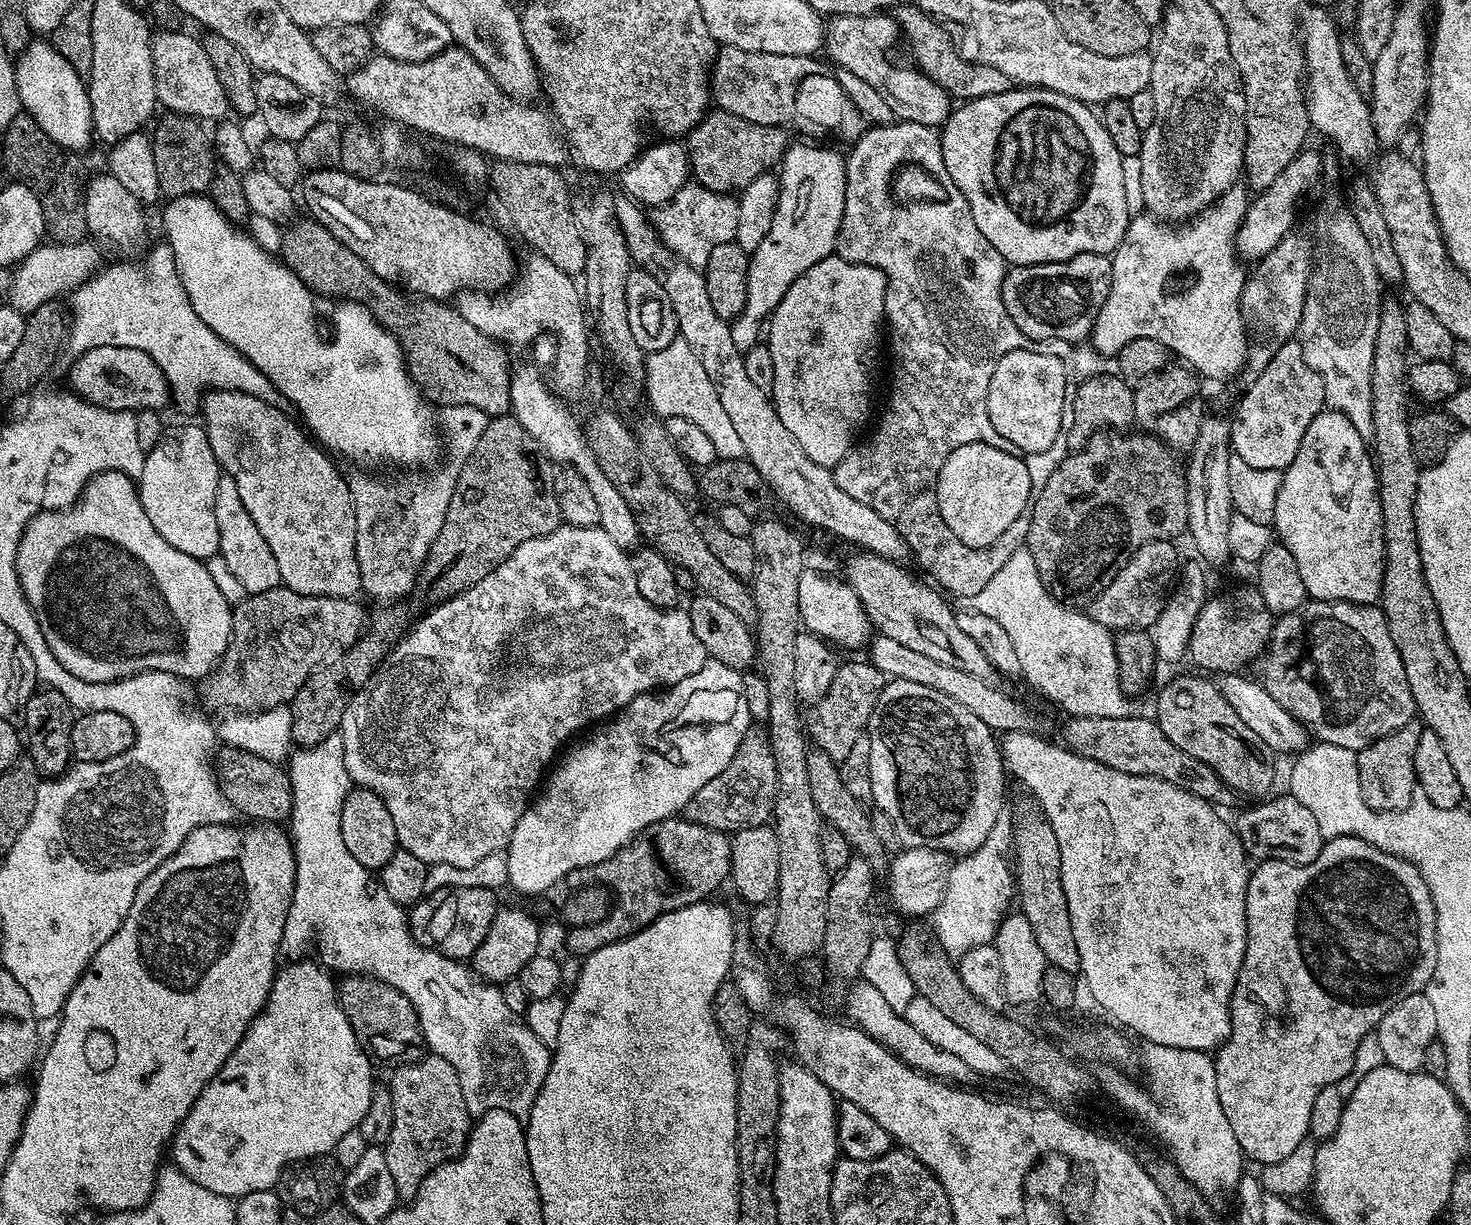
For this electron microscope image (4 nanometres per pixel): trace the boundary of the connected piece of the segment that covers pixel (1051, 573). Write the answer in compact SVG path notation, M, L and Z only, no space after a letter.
M1105 430L1088 437L1082 450L1076 451L1065 456L1063 462L1051 469L1052 473L1044 476L1044 485L1026 526L1028 553L1034 558L1034 566L1038 566L1042 582L1061 602L1090 602L1114 582L1118 570L1122 570L1146 542L1175 541L1176 535L1188 527L1185 465L1181 457L1157 436L1140 430Z

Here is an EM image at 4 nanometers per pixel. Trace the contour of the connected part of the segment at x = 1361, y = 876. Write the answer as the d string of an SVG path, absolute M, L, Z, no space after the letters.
M1339 836L1333 840L1325 840L1318 858L1314 858L1314 862L1309 864L1283 864L1280 860L1261 860L1251 869L1246 890L1246 954L1232 991L1232 1029L1214 1056L1218 1102L1222 1102L1222 1110L1226 1110L1226 1118L1234 1129L1234 1138L1238 1138L1238 1146L1244 1148L1244 1155L1249 1161L1257 1160L1258 1165L1265 1166L1280 1162L1293 1153L1302 1141L1300 1132L1306 1131L1312 1124L1316 1099L1331 1084L1332 1087L1339 1085L1342 1078L1351 1074L1359 1044L1375 1029L1382 1017L1390 1014L1390 1010L1394 1010L1394 1006L1398 1006L1402 998L1410 998L1410 994L1418 994L1427 989L1437 962L1434 902L1422 874L1410 862L1386 854L1382 849L1367 844L1362 838Z

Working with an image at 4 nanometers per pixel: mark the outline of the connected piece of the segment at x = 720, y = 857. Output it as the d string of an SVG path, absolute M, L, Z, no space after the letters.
M669 818L641 830L640 835L634 837L625 848L619 848L610 858L589 868L574 870L566 880L567 883L572 883L572 886L603 885L610 890L614 904L620 907L622 915L625 916L625 928L634 933L656 921L662 913L662 903L672 903L675 908L684 908L687 904L707 901L711 897L708 895L718 891L720 883L729 879L732 871L731 853L732 841L729 833L698 826L698 822L690 822L683 818Z

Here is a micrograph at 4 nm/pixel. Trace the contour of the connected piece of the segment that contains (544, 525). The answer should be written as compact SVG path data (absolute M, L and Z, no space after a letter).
M511 415L493 416L489 419L478 446L468 460L459 465L460 477L456 480L456 489L451 489L445 522L437 532L419 572L419 583L428 587L428 596L432 602L460 595L470 586L482 582L482 578L486 578L486 574L493 572L499 564L506 562L506 558L510 558L510 554L514 554L514 550L518 550L522 542L530 542L530 538L542 538L542 534L550 534L560 527L562 521L558 502L546 476L544 480L539 459L541 457L534 438L530 438L530 434L526 434L526 430L522 430L522 426Z

